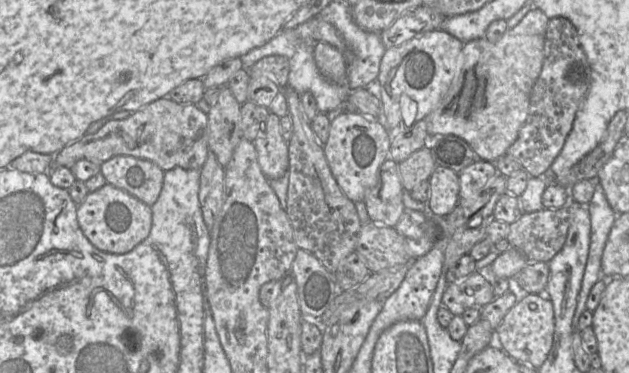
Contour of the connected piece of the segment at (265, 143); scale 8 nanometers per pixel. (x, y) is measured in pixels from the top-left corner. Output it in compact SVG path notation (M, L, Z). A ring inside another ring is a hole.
M269 113L262 131L252 142L263 174L268 179L283 176L289 168L289 150L281 134L280 117Z

